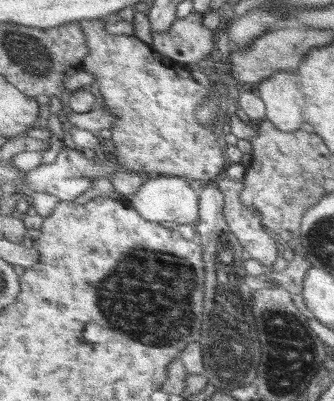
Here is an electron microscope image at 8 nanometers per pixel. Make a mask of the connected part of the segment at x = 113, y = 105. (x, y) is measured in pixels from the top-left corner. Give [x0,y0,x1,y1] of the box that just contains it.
[75,19,226,181]

